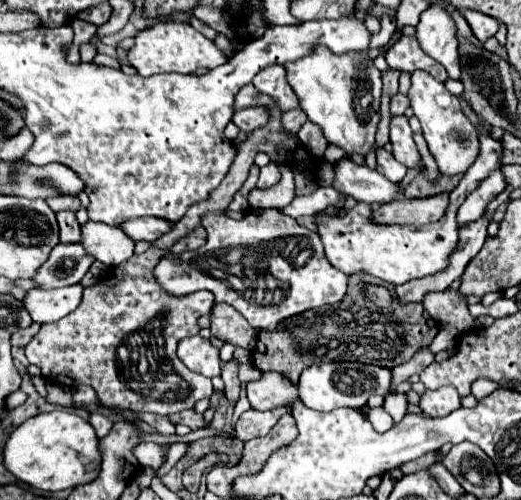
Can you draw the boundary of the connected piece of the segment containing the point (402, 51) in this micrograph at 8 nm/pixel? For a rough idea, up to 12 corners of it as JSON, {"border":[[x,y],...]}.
{"border":[[402,35],[386,53],[398,71],[424,69],[446,81],[446,69],[428,57],[416,37]]}

